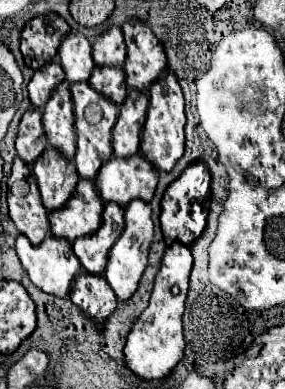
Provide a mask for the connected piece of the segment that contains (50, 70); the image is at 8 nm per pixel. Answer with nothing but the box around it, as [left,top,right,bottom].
[28,62,64,108]

